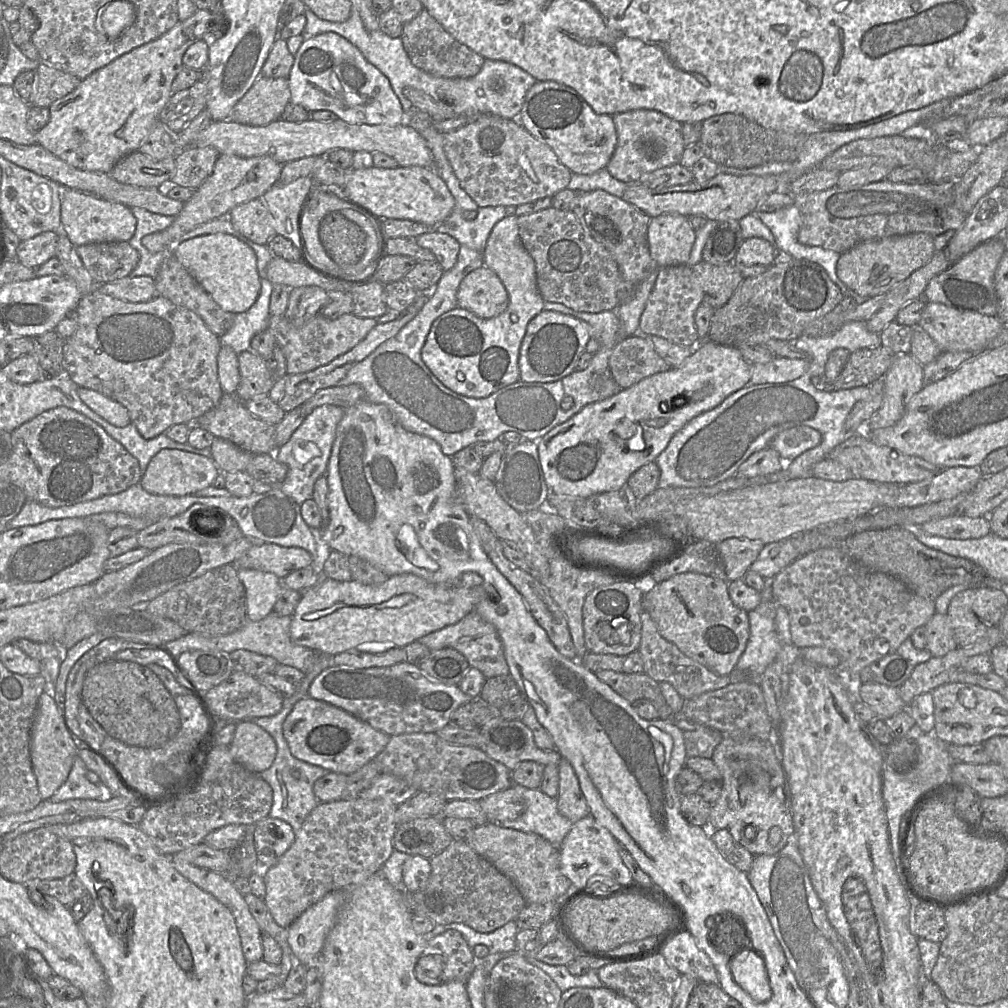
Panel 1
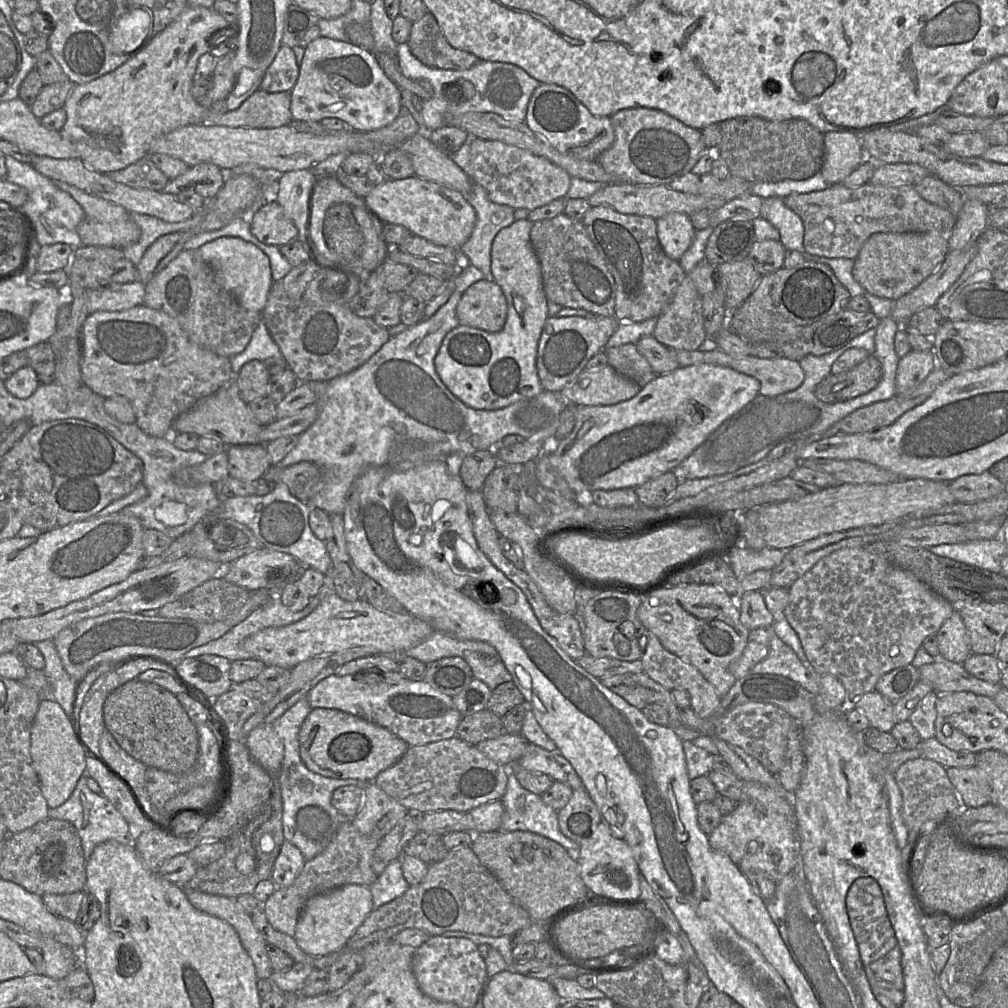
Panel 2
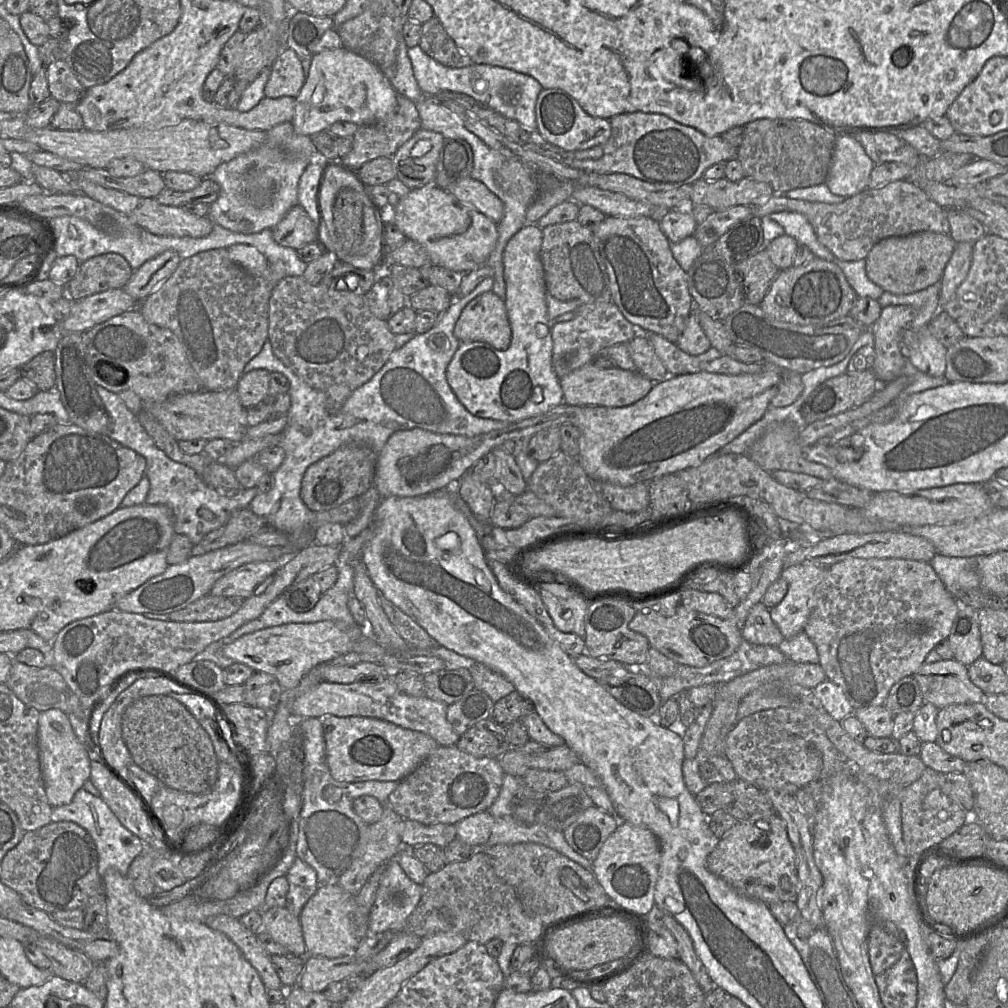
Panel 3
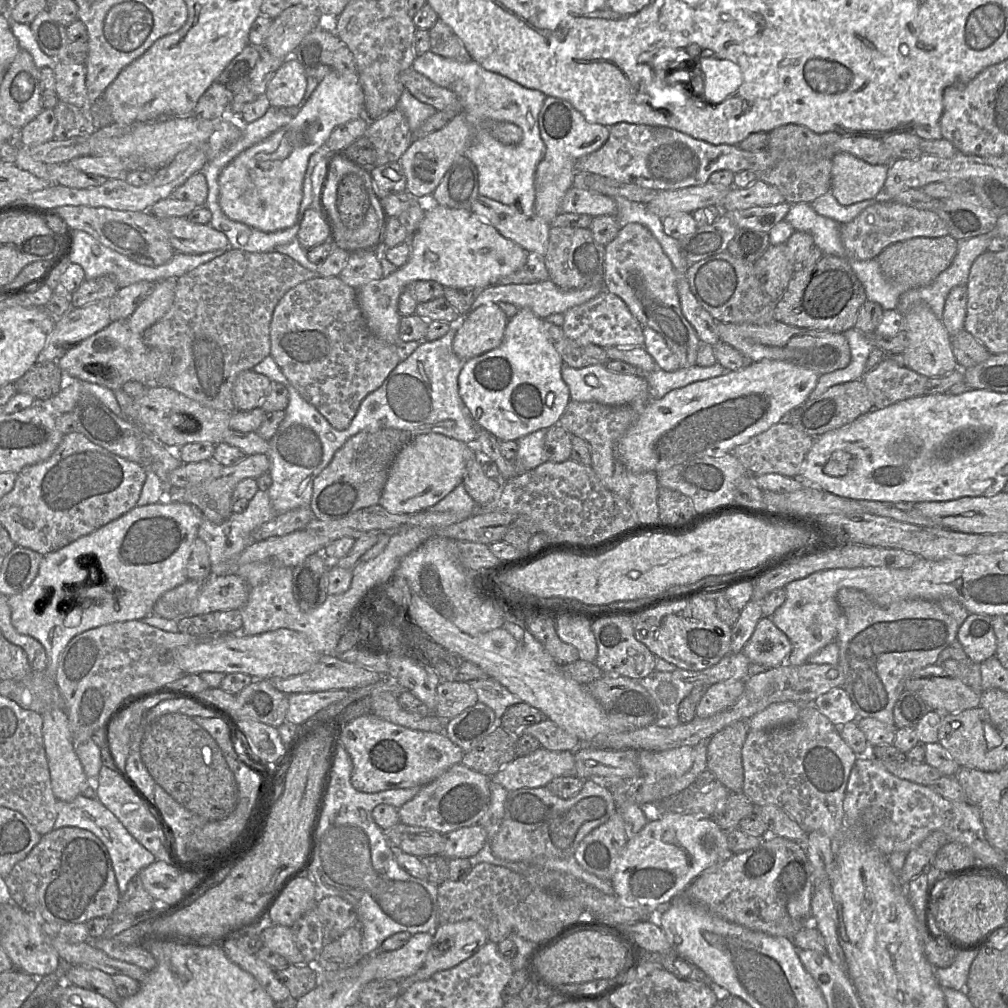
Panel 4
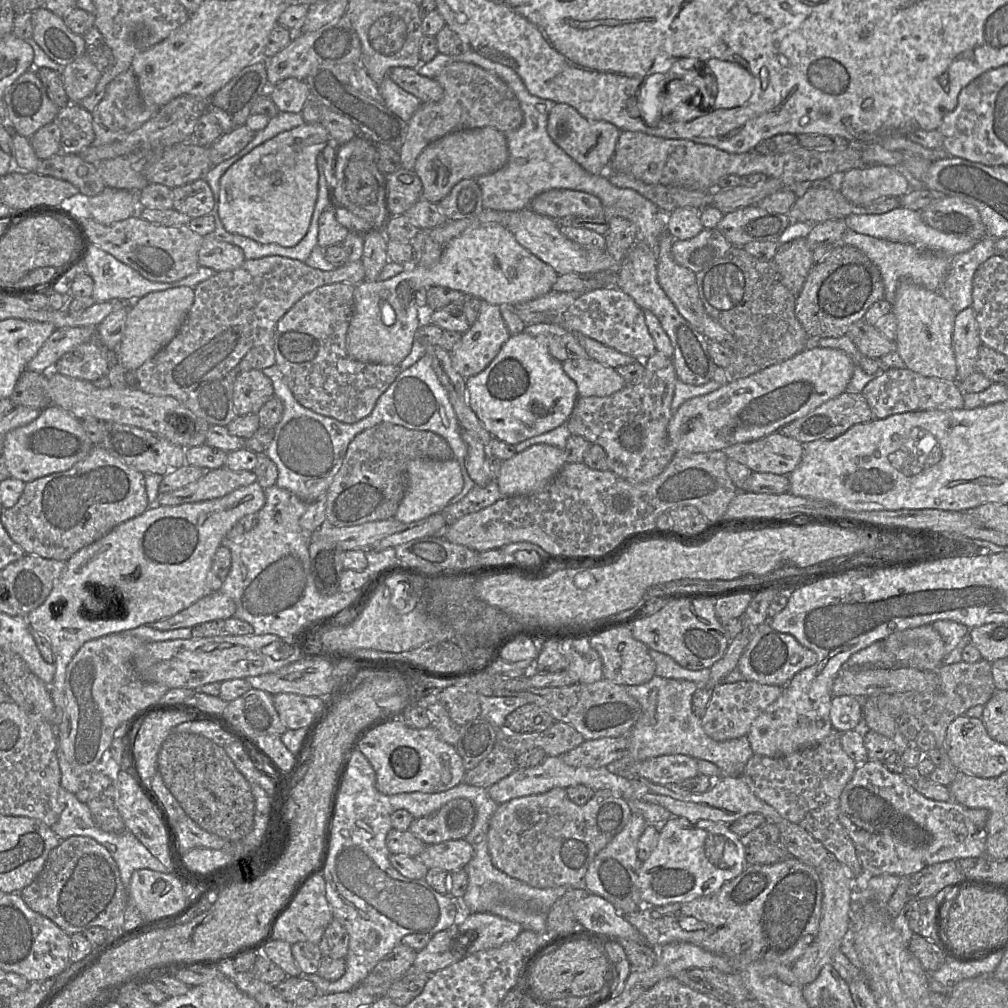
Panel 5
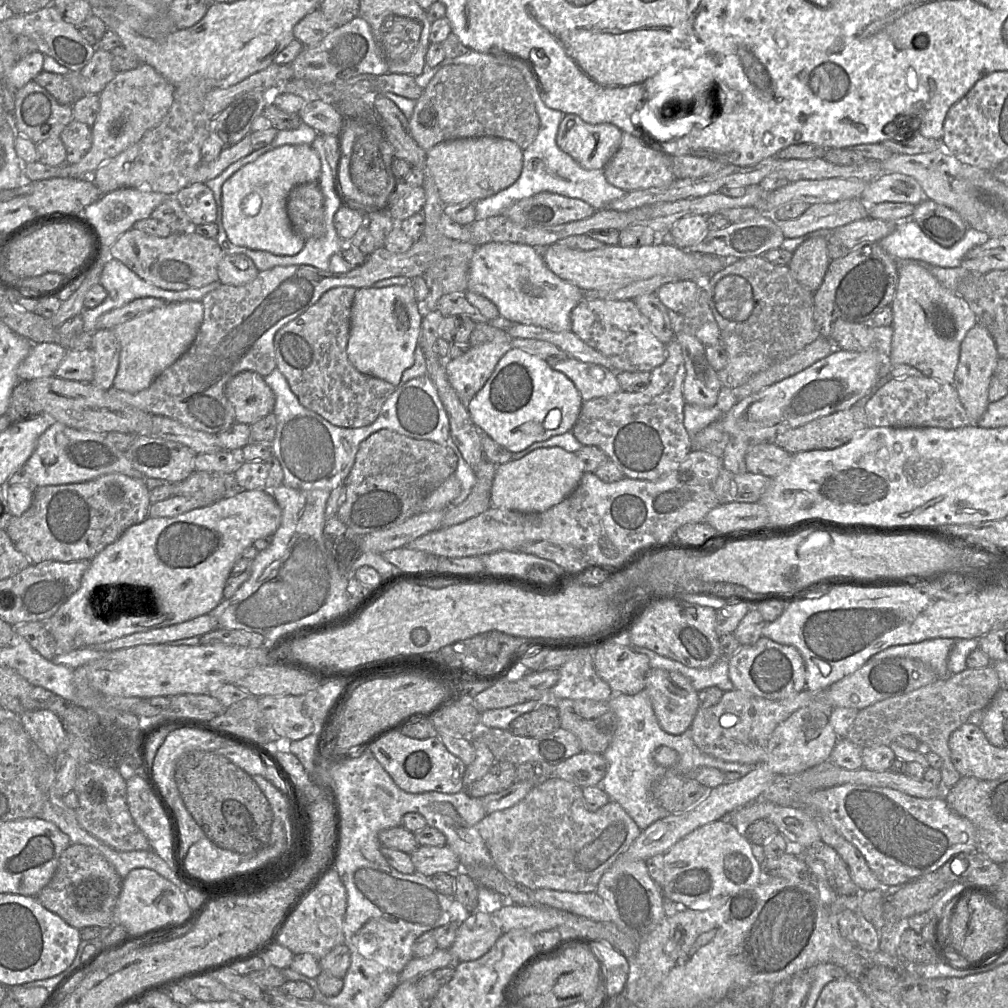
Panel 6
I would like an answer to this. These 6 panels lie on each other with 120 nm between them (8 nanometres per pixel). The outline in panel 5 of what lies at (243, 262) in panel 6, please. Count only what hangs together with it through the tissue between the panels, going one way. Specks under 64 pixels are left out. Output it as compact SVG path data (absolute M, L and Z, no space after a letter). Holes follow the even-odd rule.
M213 235L203 236L204 240L198 252L200 266L208 267L215 272L235 270L246 260L243 250Z

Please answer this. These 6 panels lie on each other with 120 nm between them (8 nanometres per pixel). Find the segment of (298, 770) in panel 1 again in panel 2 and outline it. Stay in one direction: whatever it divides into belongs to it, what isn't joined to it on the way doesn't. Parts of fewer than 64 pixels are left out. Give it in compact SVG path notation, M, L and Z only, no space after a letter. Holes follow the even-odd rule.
M303 697L271 724L275 732L284 743L284 757L277 773L277 777L281 786L281 796L283 802L282 822L284 836L286 840L290 841L297 848L299 848L306 860L311 860L320 854L330 843L331 839L341 825L346 822L353 822L354 817L348 817L344 815L332 805L331 798L333 792L339 787L349 785L358 786L359 788L364 789L369 782L375 782L374 780L363 781L358 779L340 779L328 777L313 772L305 765L300 756L299 731L311 710L312 708L310 707L307 697Z

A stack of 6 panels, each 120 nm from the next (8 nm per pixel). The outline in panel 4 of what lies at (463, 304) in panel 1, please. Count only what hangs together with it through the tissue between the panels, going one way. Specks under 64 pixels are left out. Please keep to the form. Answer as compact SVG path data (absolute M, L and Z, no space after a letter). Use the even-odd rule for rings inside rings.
M497 303L478 306L465 316L453 338L452 348L463 362L498 348L508 317Z

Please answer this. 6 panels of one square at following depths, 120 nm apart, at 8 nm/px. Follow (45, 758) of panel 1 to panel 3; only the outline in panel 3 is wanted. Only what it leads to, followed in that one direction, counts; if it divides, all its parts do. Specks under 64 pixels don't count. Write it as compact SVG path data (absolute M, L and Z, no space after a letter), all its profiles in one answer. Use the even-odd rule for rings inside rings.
M59 709L41 712L38 719L39 763L48 803L52 807L69 804L90 777L90 759L77 739L68 716Z

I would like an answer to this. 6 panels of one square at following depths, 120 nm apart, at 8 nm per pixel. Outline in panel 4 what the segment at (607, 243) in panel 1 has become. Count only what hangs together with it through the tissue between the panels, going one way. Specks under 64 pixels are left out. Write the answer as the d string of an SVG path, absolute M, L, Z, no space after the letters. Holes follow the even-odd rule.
M639 223L623 224L616 238L605 246L605 290L619 296L642 326L658 332L677 356L680 367L688 368L696 365L700 339L682 313L676 287L678 274L657 239L649 229Z

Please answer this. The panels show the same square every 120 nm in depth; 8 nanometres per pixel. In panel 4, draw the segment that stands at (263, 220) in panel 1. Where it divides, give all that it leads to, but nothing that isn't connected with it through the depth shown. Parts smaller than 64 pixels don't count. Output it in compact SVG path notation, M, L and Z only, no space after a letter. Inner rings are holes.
M309 208L304 211L299 222L297 242L306 250L335 239L335 232L326 210Z

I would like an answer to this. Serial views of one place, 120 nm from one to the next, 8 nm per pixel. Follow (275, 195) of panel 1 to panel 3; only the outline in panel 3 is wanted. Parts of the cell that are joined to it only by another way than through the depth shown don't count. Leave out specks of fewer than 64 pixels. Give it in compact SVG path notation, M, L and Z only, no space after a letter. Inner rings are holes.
M311 161L302 173L298 184L297 205L301 206L314 222L316 227L320 224L318 206L318 192L326 165L332 161Z

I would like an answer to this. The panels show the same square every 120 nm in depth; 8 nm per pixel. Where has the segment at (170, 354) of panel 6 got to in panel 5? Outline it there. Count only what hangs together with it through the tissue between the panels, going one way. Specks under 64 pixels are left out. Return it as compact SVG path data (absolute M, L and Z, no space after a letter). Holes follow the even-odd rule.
M179 286L151 292L130 302L122 341L114 350L120 364L135 372L143 363L156 355L176 335L194 302L194 290Z

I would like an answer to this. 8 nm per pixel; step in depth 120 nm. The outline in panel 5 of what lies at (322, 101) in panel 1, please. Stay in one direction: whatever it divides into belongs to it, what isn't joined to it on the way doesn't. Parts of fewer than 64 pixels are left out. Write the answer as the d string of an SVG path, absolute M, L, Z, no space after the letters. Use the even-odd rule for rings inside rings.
M305 123L258 145L223 174L219 217L225 229L262 244L297 245L307 234L318 196L317 157L331 142L321 124Z

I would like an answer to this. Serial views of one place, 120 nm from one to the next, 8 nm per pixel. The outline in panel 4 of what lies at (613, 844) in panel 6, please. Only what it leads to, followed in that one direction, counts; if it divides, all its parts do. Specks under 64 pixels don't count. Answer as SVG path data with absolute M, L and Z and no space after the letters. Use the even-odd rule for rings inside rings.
M585 779L582 789L571 798L561 798L547 787L520 788L508 793L505 813L500 828L492 840L493 854L506 861L537 863L537 860L567 859L573 857L582 841L592 830L607 822L618 811L610 789L597 779Z

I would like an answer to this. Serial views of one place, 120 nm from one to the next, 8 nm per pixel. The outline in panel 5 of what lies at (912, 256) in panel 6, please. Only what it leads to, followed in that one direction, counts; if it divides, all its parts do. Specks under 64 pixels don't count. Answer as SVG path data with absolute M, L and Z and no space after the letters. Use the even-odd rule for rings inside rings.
M903 207L894 208L883 214L851 214L843 220L849 229L857 233L892 242L918 245L932 251L941 251L951 258L956 254L968 251L978 241L973 238L959 237L938 231L923 222L920 211Z

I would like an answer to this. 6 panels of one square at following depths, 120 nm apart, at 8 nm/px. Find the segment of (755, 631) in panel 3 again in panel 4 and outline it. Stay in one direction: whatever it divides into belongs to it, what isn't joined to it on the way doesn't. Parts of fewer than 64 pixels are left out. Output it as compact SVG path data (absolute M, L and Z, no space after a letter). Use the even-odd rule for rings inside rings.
M764 616L759 620L742 652L752 664L773 668L788 662L792 645L788 637L775 626L771 618Z

